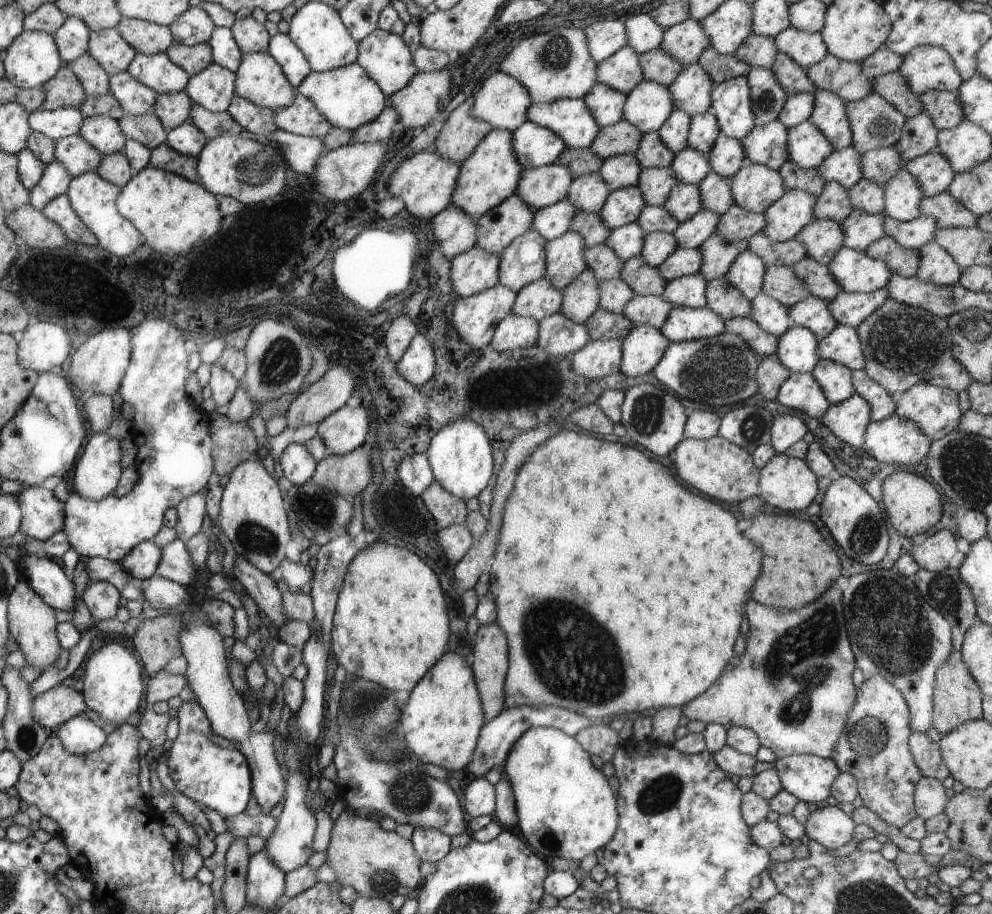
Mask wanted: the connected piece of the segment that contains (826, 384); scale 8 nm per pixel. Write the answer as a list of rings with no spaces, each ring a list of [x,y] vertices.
[[[821,359],[811,374],[826,394],[830,405],[845,402],[855,394],[851,381],[852,371],[848,366]]]

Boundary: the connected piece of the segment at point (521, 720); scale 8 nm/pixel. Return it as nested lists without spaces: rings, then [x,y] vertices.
[[[522,705],[505,709],[492,721],[485,724],[481,729],[481,738],[477,742],[477,748],[473,752],[473,760],[469,762],[467,771],[474,774],[475,778],[484,778],[492,768],[502,766],[507,759],[508,753],[512,750],[514,743],[530,727],[554,727],[558,730],[565,731],[567,735],[574,737],[582,729],[590,724],[590,720],[584,715],[574,711],[548,705]]]

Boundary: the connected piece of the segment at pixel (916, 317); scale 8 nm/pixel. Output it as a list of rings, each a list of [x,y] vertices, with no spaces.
[[[886,299],[857,326],[867,377],[898,399],[905,390],[919,382],[930,383],[954,392],[966,390],[973,381],[967,370],[953,357],[952,339],[946,319]]]

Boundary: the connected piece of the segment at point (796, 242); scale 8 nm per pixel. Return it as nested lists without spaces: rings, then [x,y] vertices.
[[[763,231],[754,234],[748,240],[748,251],[764,260],[766,267],[776,264],[776,266],[794,266],[807,256],[804,244],[798,237],[775,242],[768,238]]]

